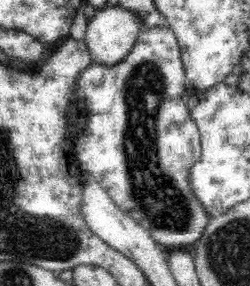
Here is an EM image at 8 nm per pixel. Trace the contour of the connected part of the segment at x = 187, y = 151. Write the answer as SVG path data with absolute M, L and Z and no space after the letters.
M172 27L150 28L141 30L132 51L126 55L122 62L116 66L104 66L91 63L81 70L75 80L74 103L77 105L77 118L79 119L79 137L75 142L75 153L81 171L92 173L97 184L110 195L110 198L118 205L118 208L132 217L142 228L149 231L151 237L168 250L192 249L192 246L200 240L209 222L209 214L206 206L202 205L196 197L194 189L191 188L190 168L200 160L202 143L200 140L200 129L196 121L190 116L188 100L185 96L188 80L182 67L180 46Z

